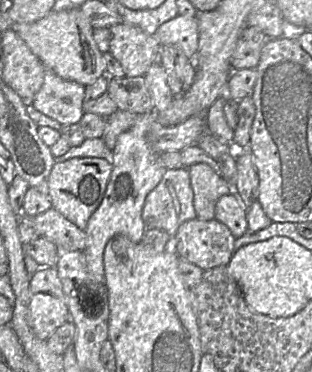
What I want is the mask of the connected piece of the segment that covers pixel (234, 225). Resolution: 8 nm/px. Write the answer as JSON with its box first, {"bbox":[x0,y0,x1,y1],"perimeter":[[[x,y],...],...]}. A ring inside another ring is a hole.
{"bbox":[215,191,248,238],"perimeter":[[[234,191],[218,199],[215,207],[215,219],[226,225],[235,238],[248,232],[246,206]]]}

